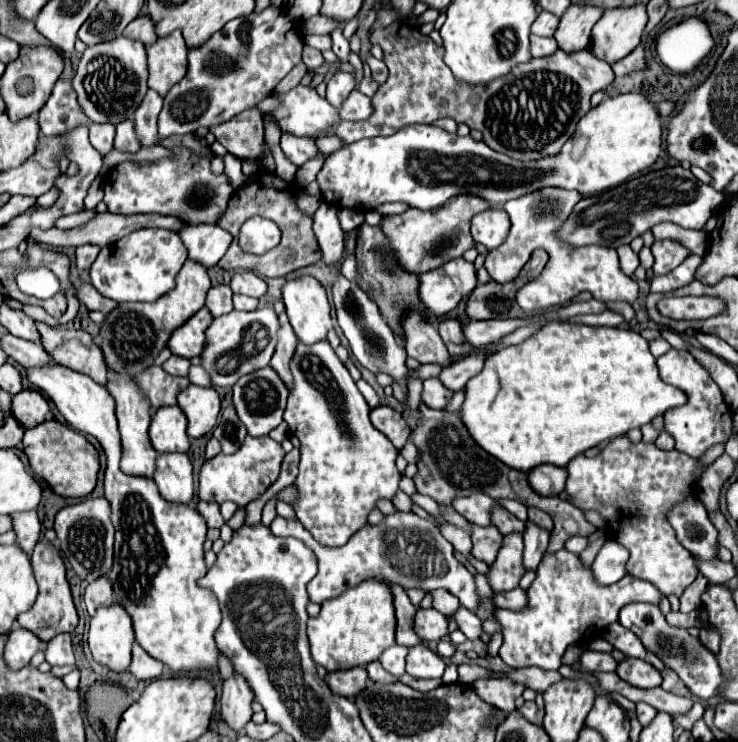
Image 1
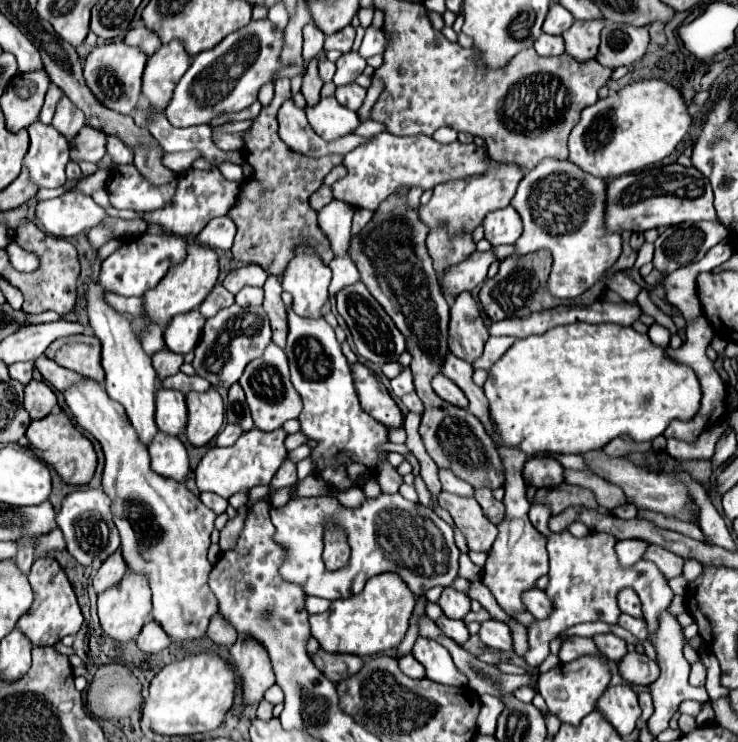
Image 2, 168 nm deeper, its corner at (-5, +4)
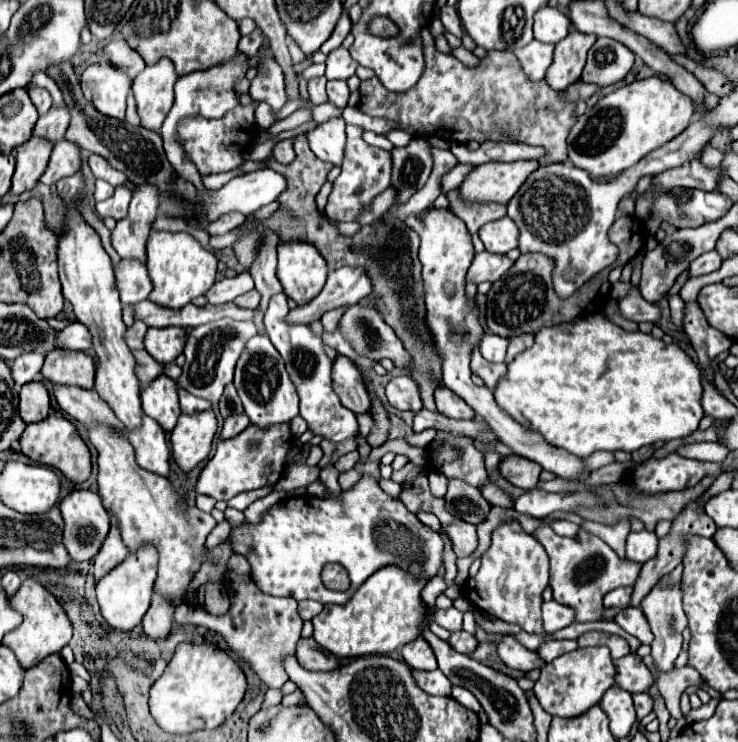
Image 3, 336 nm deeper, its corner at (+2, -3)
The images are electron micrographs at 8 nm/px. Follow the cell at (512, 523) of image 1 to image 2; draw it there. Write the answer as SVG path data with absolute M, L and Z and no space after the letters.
M476 488L476 490L474 490L474 498L478 500L478 504L482 506L484 516L486 516L492 524L502 522L502 518L504 518L504 504L498 502L498 500L492 496L490 490L486 490L486 488Z

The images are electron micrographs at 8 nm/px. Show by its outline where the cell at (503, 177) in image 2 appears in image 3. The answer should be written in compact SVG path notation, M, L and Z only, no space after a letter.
M489 161L475 165L459 187L465 203L499 203L507 205L523 181L537 169L537 161Z

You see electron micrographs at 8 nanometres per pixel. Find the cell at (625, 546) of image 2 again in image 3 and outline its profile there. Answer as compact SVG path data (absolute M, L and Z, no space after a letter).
M639 531L639 533L629 533L627 535L627 549L625 549L625 557L629 561L637 561L637 563L645 563L651 557L655 557L657 553L657 535L649 533L649 531Z

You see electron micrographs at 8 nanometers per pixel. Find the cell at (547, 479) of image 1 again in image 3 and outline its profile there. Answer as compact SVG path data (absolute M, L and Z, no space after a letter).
M511 455L511 457L505 457L503 465L499 467L499 473L509 481L513 483L515 487L523 489L523 491L531 491L537 487L539 483L539 475L541 475L543 467L533 463L533 461L527 461L519 455Z

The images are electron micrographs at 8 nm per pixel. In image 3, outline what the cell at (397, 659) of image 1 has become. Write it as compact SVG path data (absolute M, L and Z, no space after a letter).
M413 671L415 683L429 695L451 695L451 683L449 679L439 671Z

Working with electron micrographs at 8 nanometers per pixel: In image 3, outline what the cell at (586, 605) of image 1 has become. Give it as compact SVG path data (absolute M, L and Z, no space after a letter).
M541 527L533 533L533 537L545 547L551 559L549 585L553 589L553 599L575 611L575 623L601 621L605 593L617 587L633 587L643 567L639 563L619 559L605 541L585 529L581 529L577 537L559 537L551 527Z

